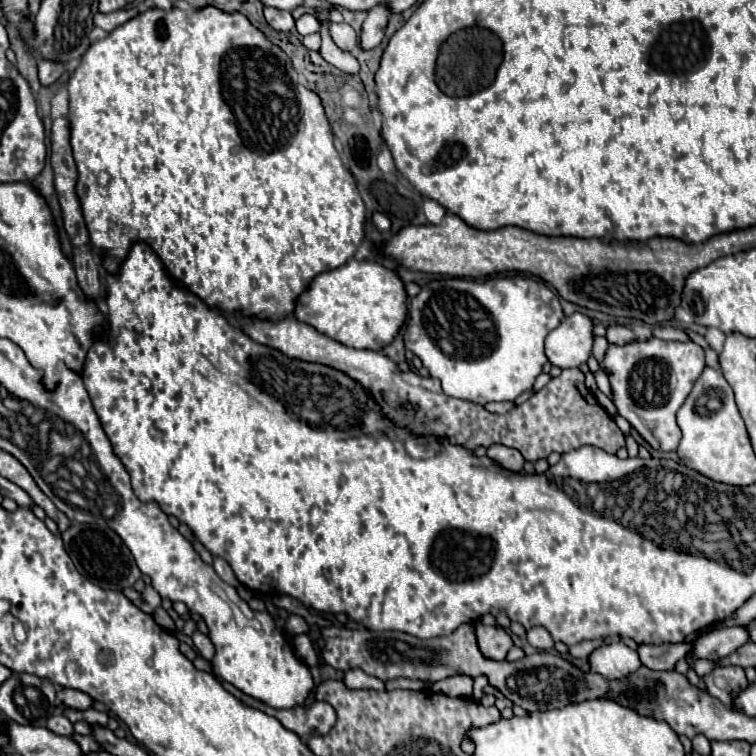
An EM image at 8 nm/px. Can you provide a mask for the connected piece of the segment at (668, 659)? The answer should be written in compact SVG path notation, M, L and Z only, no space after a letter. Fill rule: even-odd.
M680 641L680 643L662 643L662 645L638 645L638 655L644 667L652 671L674 671L680 659L686 659L692 651L694 641Z

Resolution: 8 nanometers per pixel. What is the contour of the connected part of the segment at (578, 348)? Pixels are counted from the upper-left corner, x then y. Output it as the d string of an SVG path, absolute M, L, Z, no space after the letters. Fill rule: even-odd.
M572 313L546 337L546 357L560 369L580 367L592 355L594 325L582 313Z

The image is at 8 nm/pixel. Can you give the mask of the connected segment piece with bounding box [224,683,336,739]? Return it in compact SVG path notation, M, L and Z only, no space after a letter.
M224 683L224 689L228 693L232 693L234 697L238 697L242 703L252 705L272 717L276 717L288 731L294 731L300 739L312 733L328 733L330 727L336 723L336 712L328 703L310 703L310 705L302 705L302 707L292 707L292 709L272 709L264 703L258 703L246 695L242 695L236 687L230 687L230 683Z

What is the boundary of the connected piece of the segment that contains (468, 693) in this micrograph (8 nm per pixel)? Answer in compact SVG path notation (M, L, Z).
M452 675L452 677L430 683L430 689L434 693L442 693L442 695L448 695L448 697L464 697L464 699L468 699L468 697L472 697L474 681L472 679L460 679L460 675Z

